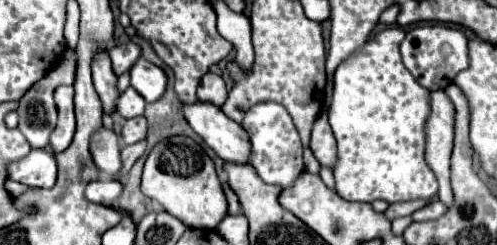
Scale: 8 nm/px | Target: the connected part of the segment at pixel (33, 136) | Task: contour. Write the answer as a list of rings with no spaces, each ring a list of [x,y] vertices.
[[[50,71],[50,77],[40,79],[26,97],[20,99],[18,129],[36,149],[44,149],[48,145],[48,137],[56,127],[56,107],[52,95],[58,85],[74,85],[74,71]]]

